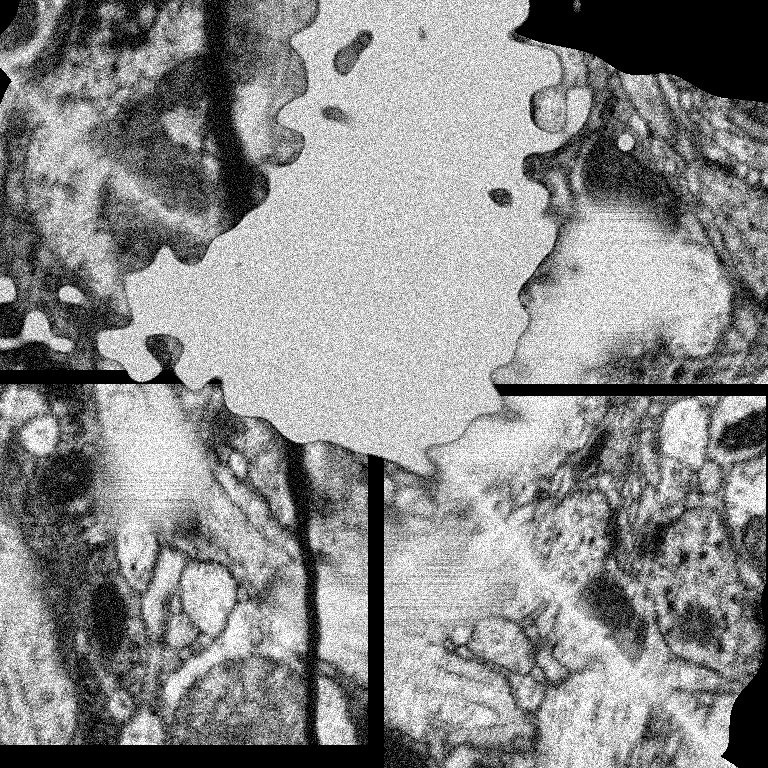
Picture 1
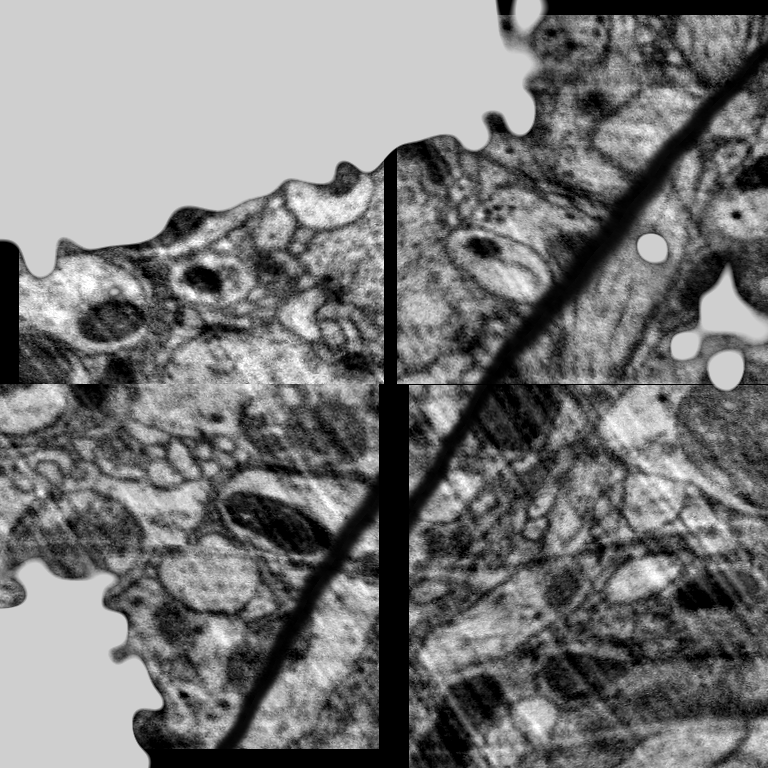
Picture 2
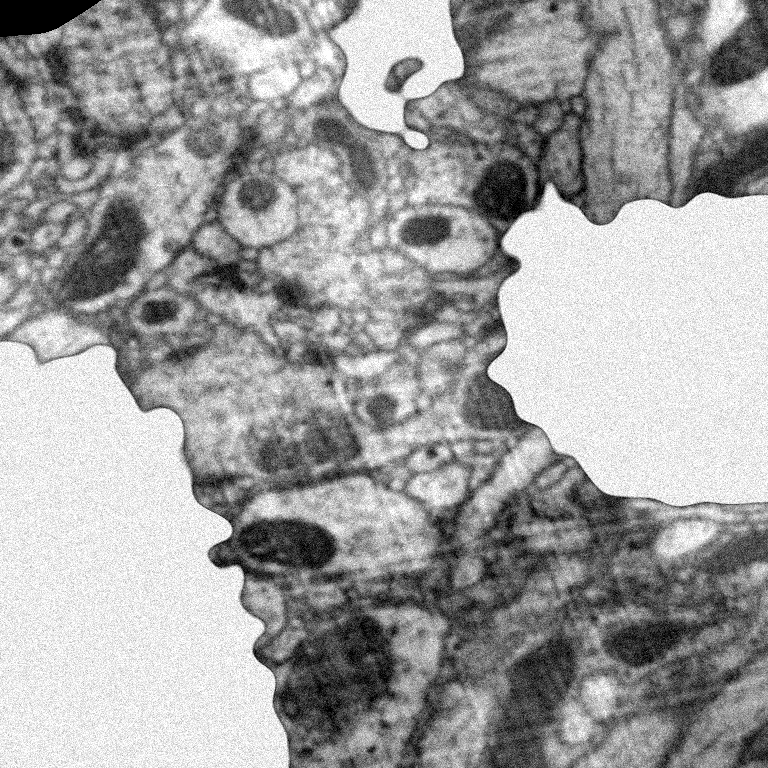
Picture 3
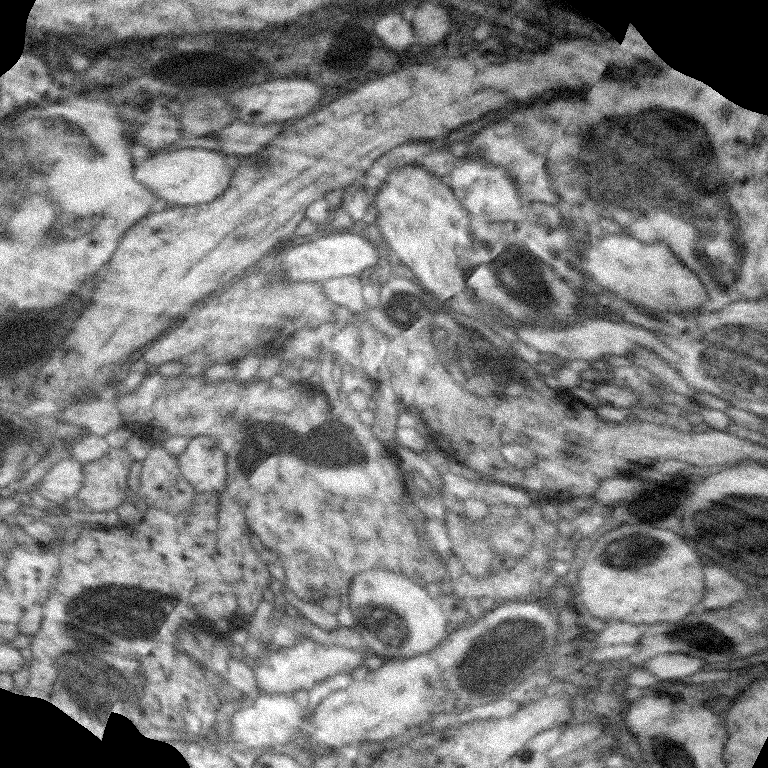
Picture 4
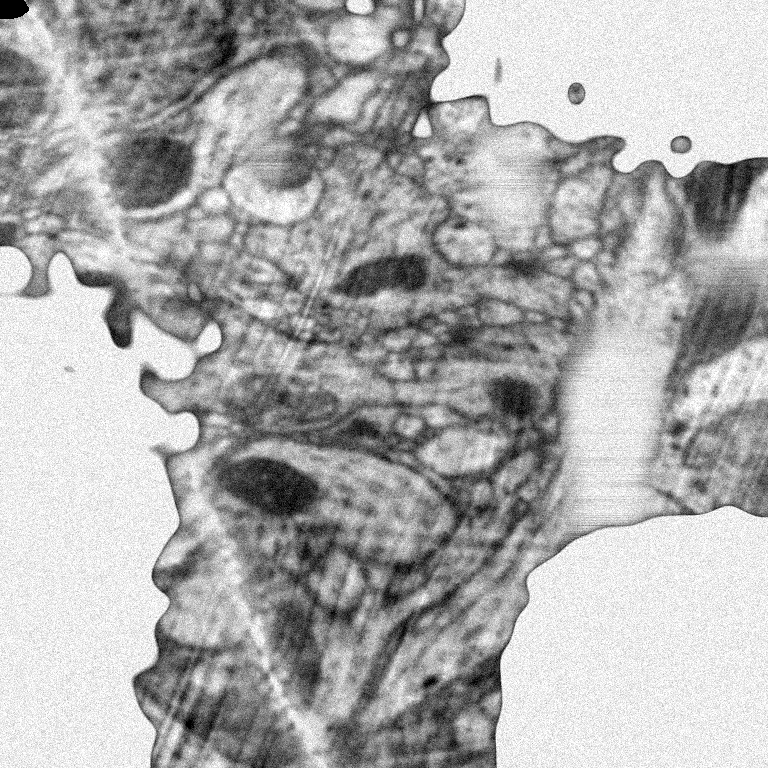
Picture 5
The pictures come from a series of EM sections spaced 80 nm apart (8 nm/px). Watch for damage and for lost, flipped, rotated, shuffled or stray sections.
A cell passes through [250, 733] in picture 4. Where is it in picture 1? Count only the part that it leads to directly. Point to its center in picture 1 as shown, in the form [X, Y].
[681, 429]

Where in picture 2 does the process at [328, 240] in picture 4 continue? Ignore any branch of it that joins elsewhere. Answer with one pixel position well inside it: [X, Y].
[439, 500]

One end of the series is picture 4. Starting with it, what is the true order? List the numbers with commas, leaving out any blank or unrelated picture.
4, 5, 1, 2, 3

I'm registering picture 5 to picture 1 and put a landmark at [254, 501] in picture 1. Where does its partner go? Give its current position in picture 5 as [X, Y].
[558, 467]

